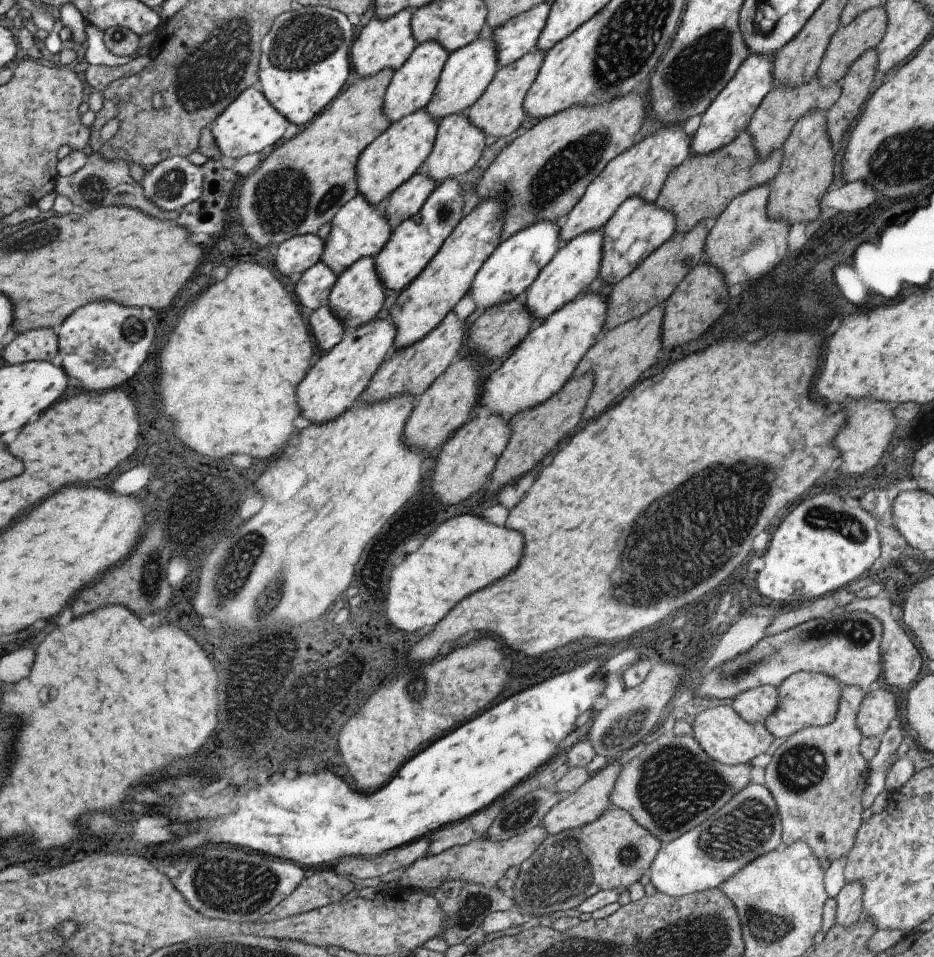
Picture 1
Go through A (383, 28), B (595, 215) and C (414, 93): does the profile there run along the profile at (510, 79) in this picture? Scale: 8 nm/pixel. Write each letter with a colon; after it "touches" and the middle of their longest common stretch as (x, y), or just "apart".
A: apart
B: apart
C: apart

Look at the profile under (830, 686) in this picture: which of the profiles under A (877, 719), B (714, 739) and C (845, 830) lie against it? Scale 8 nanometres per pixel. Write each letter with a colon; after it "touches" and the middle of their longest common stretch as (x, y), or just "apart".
A: apart
B: touches (767, 730)
C: touches (823, 724)

